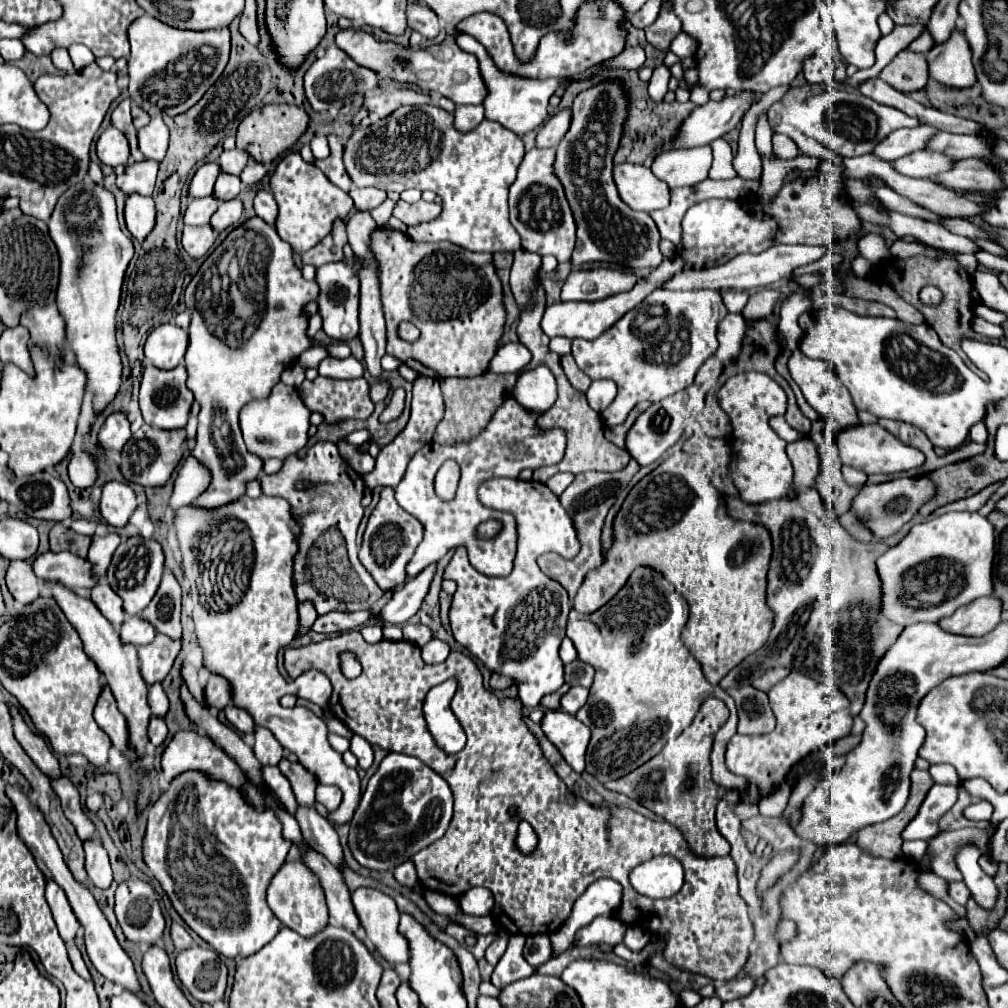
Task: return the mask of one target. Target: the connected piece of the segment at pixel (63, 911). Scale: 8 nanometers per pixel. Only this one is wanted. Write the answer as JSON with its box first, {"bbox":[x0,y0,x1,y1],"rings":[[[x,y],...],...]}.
{"bbox":[45,879,79,943],"rings":[[[47,879],[47,887],[45,887],[45,899],[51,907],[53,919],[59,927],[59,935],[63,937],[65,943],[71,943],[75,939],[75,933],[79,929],[79,921],[67,901],[67,895],[61,891],[61,887],[55,881]]]}

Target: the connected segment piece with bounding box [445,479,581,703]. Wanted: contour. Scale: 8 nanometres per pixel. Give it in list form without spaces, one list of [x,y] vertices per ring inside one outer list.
[[[489,479],[479,487],[479,499],[491,509],[515,515],[519,551],[511,575],[487,577],[471,567],[465,547],[455,549],[455,555],[445,569],[445,579],[457,581],[449,611],[451,629],[455,639],[467,647],[473,657],[483,661],[487,669],[519,681],[519,691],[537,687],[537,701],[533,703],[539,703],[545,695],[563,685],[559,645],[565,637],[565,623],[571,607],[567,591],[537,567],[537,557],[543,553],[579,553],[581,543],[571,515],[563,509],[559,497],[543,483]]]

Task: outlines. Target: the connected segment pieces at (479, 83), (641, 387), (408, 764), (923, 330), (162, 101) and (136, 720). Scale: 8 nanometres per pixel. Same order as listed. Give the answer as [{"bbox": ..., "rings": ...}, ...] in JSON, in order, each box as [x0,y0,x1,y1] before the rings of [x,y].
[{"bbox":[337,29,487,105],"rings":[[[343,29],[337,33],[337,47],[343,49],[357,65],[373,69],[379,79],[393,79],[403,85],[417,85],[423,91],[437,91],[455,105],[479,105],[487,95],[475,55],[461,51],[451,37],[447,37],[441,45],[411,49],[393,41],[381,43],[363,29]]]},{"bbox":[571,289,727,427],"rings":[[[659,289],[653,291],[651,295],[647,295],[647,299],[643,299],[643,303],[639,303],[639,307],[631,309],[627,315],[623,315],[623,319],[619,319],[619,323],[615,323],[615,327],[611,327],[611,331],[605,331],[599,339],[587,341],[587,339],[573,339],[571,351],[573,357],[579,365],[579,369],[589,375],[593,381],[595,379],[611,379],[617,383],[617,397],[611,403],[609,409],[605,409],[601,413],[603,423],[607,427],[615,427],[621,425],[629,411],[639,403],[639,401],[661,401],[667,395],[673,395],[677,391],[687,389],[693,379],[697,369],[717,351],[719,343],[717,343],[717,325],[719,321],[727,315],[727,309],[723,305],[721,293],[719,291],[667,291],[667,289]]]},{"bbox":[349,753,453,869],"rings":[[[389,753],[361,797],[349,823],[349,847],[353,857],[367,869],[395,869],[415,853],[441,839],[453,815],[447,781],[417,757]]]},{"bbox":[799,305,1003,449],"rings":[[[833,305],[815,311],[813,319],[815,323],[805,331],[805,337],[799,345],[803,355],[831,363],[839,381],[849,389],[857,409],[869,411],[877,417],[911,423],[919,427],[933,445],[949,449],[959,447],[967,439],[969,429],[985,417],[987,405],[1003,399],[1003,395],[991,383],[977,377],[953,349],[939,341],[937,333],[927,323],[909,325],[899,319],[861,317]]]},{"bbox":[129,13,231,117],"rings":[[[147,13],[131,23],[129,43],[129,95],[151,117],[175,117],[191,109],[219,79],[231,53],[231,33],[227,27],[211,31],[175,29]]]},{"bbox":[45,581,151,755],"rings":[[[45,581],[45,585],[51,589],[51,597],[57,601],[59,609],[65,613],[69,623],[77,629],[81,641],[83,641],[83,651],[87,651],[89,659],[95,661],[97,669],[103,673],[105,681],[109,683],[109,689],[119,705],[119,711],[125,715],[129,723],[129,735],[131,735],[131,745],[135,747],[137,755],[145,755],[145,745],[149,743],[147,737],[147,723],[151,717],[149,705],[147,705],[147,683],[143,683],[143,677],[139,673],[139,657],[137,649],[129,643],[123,643],[119,639],[119,633],[113,629],[113,625],[101,615],[101,611],[95,607],[95,603],[89,597],[79,597],[75,591],[63,587],[61,583],[51,583]]]}]

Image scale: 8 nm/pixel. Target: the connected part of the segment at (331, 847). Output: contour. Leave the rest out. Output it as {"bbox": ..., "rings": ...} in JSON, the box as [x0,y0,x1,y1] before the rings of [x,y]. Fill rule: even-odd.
{"bbox":[295,805,343,867],"rings":[[[297,805],[295,819],[301,827],[305,843],[309,843],[311,849],[325,855],[331,863],[335,863],[335,867],[341,867],[343,851],[339,845],[339,835],[333,829],[333,825],[325,817],[321,817],[315,811],[315,807],[305,807],[305,805]]]}

